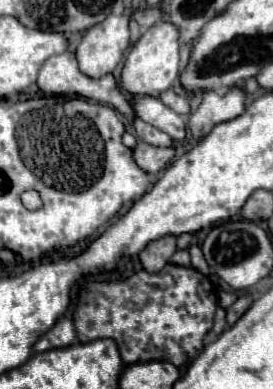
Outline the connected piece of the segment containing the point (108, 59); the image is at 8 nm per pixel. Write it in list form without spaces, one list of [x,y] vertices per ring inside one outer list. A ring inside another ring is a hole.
[[[108,16],[104,22],[92,26],[76,48],[80,72],[92,78],[112,74],[122,62],[130,44],[130,30],[126,16]]]

